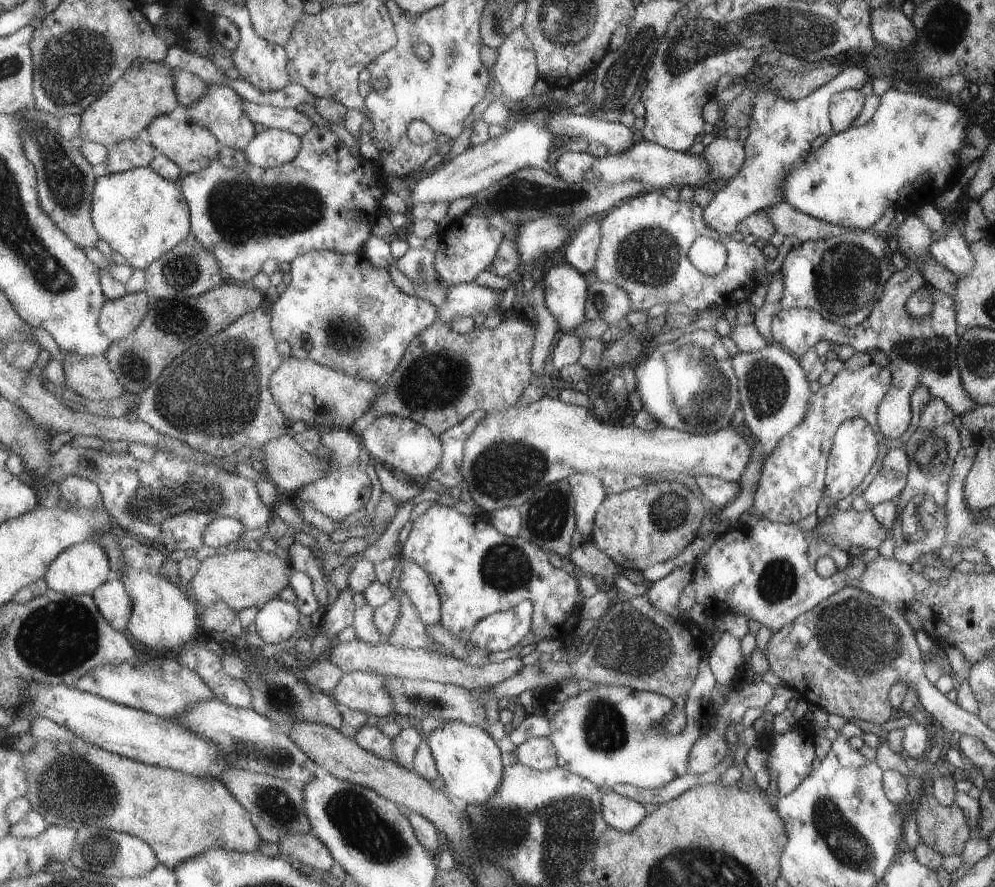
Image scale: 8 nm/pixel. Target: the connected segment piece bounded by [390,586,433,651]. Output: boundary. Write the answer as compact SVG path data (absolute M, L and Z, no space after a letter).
M401 587L395 590L400 602L398 621L390 634L390 642L395 646L432 650L432 640L426 632L426 624L421 620L421 615L416 604L404 593Z

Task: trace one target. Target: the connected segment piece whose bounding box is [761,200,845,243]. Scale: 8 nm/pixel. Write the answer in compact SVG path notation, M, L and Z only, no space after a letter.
M783 200L768 206L761 212L770 220L770 223L773 223L776 232L784 237L795 236L801 243L829 238L831 235L840 235L845 230L845 228L832 225L830 222L803 214Z

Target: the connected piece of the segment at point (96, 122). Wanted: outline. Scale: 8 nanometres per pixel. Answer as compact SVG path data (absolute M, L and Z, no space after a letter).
M139 59L131 65L131 68L111 86L109 90L106 90L93 105L81 115L83 126L80 136L84 141L95 141L113 150L120 142L126 141L127 139L137 139L137 136L139 136L143 130L147 129L156 118L173 112L179 104L174 69L167 66L164 62L158 63L147 59Z

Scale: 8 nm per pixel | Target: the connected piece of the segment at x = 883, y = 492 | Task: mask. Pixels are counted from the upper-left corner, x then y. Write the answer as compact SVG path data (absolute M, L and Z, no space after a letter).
M903 448L887 451L876 476L860 495L867 504L867 510L877 503L889 501L902 492L907 469L908 462Z

